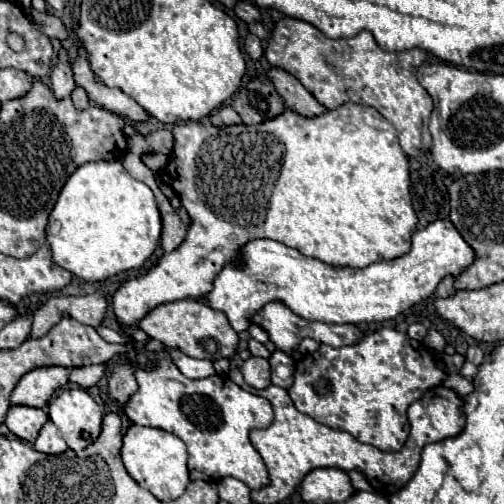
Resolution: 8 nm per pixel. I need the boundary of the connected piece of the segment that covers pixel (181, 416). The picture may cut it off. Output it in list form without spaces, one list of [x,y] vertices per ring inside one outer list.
[[[158,358],[156,368],[146,372],[146,370],[136,370],[136,380],[138,380],[138,392],[128,400],[124,412],[126,416],[140,426],[152,426],[166,430],[174,436],[178,436],[186,448],[188,448],[188,470],[192,480],[208,480],[208,482],[220,482],[226,476],[232,476],[240,482],[244,482],[250,490],[260,490],[268,486],[268,470],[266,464],[262,462],[260,454],[252,446],[248,434],[254,428],[268,428],[274,420],[272,406],[266,398],[260,398],[256,394],[250,394],[236,386],[232,380],[224,380],[220,376],[210,376],[202,380],[190,380],[186,378],[170,358]]]

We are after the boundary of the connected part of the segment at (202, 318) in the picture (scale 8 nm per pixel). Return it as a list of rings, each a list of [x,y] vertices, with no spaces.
[[[194,298],[156,306],[140,322],[140,328],[150,338],[154,338],[170,348],[178,348],[186,356],[202,358],[202,360],[210,360],[210,362],[216,362],[222,358],[232,358],[236,354],[236,346],[238,346],[238,334],[230,326],[224,312],[216,312],[214,308],[208,308],[208,304],[198,302]]]

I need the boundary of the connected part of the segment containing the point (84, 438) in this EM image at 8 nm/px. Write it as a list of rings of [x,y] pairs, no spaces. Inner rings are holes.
[[[78,386],[54,394],[48,404],[48,416],[60,430],[68,448],[76,452],[84,450],[100,436],[102,410],[94,398]]]

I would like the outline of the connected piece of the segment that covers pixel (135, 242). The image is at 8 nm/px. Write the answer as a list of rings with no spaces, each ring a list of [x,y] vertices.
[[[102,160],[102,162],[82,164],[66,180],[54,204],[54,210],[50,212],[46,238],[52,250],[52,258],[58,266],[62,266],[64,270],[72,272],[82,280],[104,282],[108,278],[118,276],[120,272],[144,266],[158,246],[160,232],[162,232],[162,218],[152,190],[144,182],[134,180],[124,170],[120,160]]]

